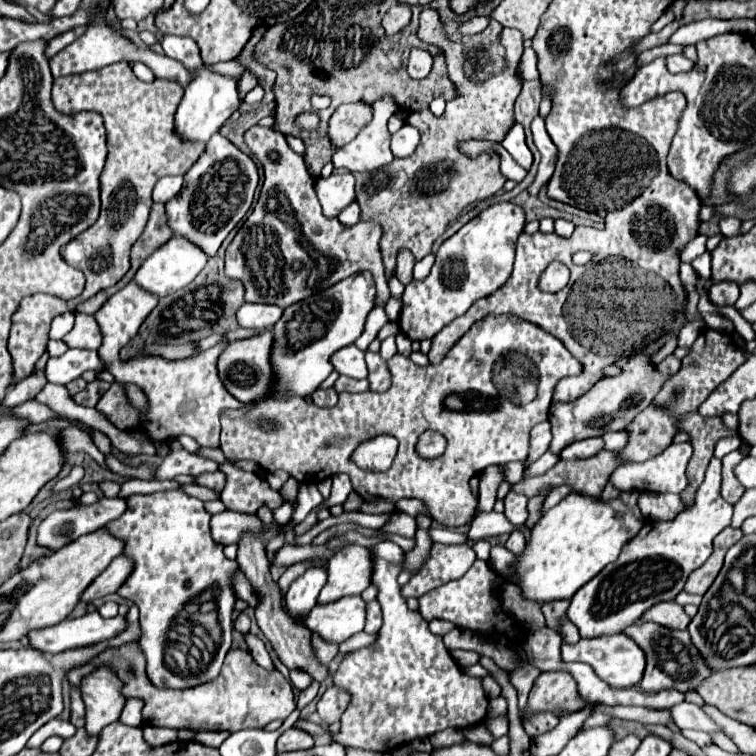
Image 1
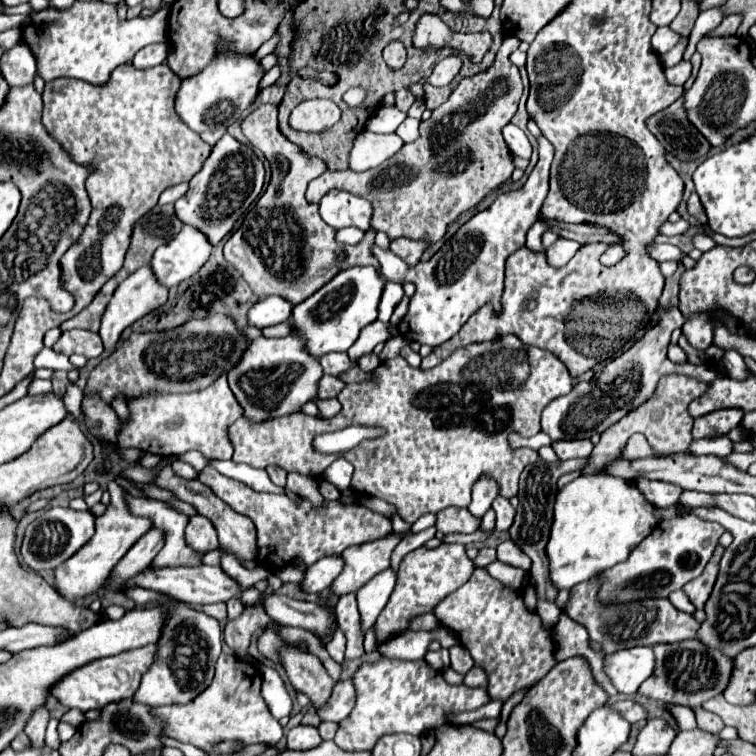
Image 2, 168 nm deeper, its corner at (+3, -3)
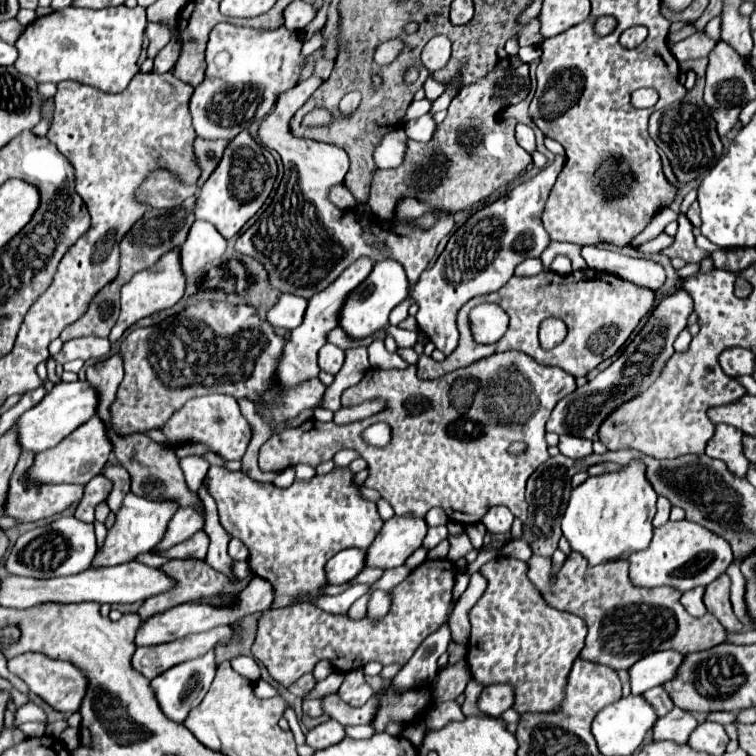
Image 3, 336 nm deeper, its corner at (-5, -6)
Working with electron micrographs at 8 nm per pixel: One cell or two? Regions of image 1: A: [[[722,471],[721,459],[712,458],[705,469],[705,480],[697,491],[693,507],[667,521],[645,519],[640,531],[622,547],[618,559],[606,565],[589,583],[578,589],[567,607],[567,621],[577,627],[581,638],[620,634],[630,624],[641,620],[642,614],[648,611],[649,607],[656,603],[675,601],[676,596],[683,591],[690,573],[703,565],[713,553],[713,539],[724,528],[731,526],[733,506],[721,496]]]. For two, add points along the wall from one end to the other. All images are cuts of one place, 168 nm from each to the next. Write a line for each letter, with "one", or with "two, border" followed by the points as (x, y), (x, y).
A: one

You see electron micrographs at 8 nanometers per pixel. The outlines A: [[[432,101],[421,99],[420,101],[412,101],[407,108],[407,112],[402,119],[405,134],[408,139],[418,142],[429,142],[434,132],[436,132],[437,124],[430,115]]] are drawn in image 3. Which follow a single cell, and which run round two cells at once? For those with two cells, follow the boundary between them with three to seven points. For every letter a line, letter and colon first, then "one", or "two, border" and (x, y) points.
A: two, border (428, 113), (426, 112), (417, 118), (408, 120), (403, 125)

